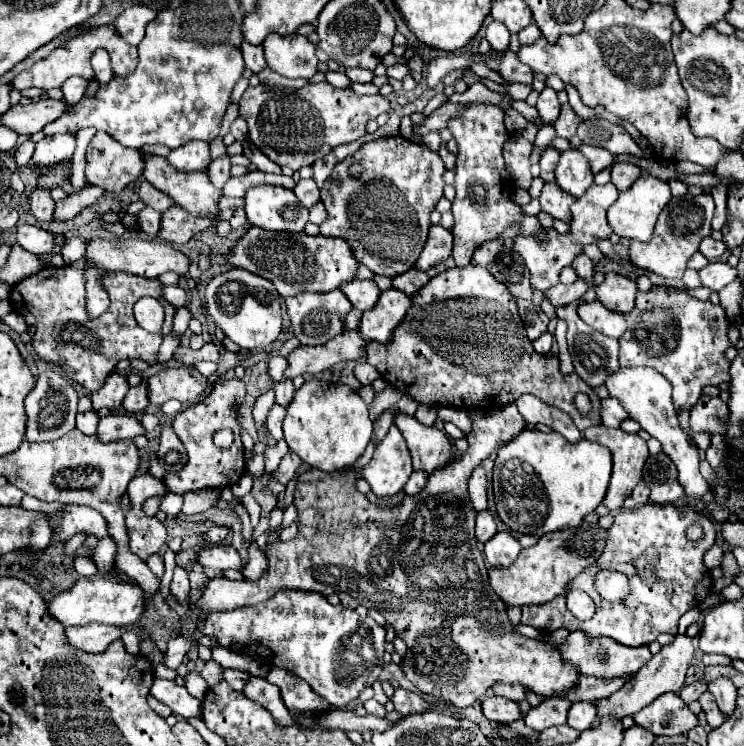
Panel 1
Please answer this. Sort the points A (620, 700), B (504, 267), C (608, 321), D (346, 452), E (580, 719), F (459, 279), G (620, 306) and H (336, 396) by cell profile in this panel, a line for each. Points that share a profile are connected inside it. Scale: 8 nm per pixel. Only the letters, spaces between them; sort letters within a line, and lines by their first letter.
A
B
C
D H
E
F
G

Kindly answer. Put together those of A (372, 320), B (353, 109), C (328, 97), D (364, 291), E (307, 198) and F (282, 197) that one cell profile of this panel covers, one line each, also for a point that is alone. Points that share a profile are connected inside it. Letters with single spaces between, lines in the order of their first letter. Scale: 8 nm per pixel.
A
B C
D
E
F

